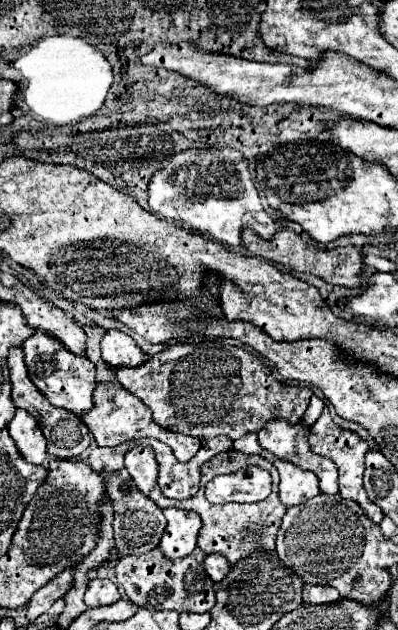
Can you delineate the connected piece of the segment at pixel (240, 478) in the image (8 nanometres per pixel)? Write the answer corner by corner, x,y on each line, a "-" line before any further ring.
247,467
237,473
217,475
207,483
205,497
214,504
254,503
264,500
271,491
269,472
259,467

